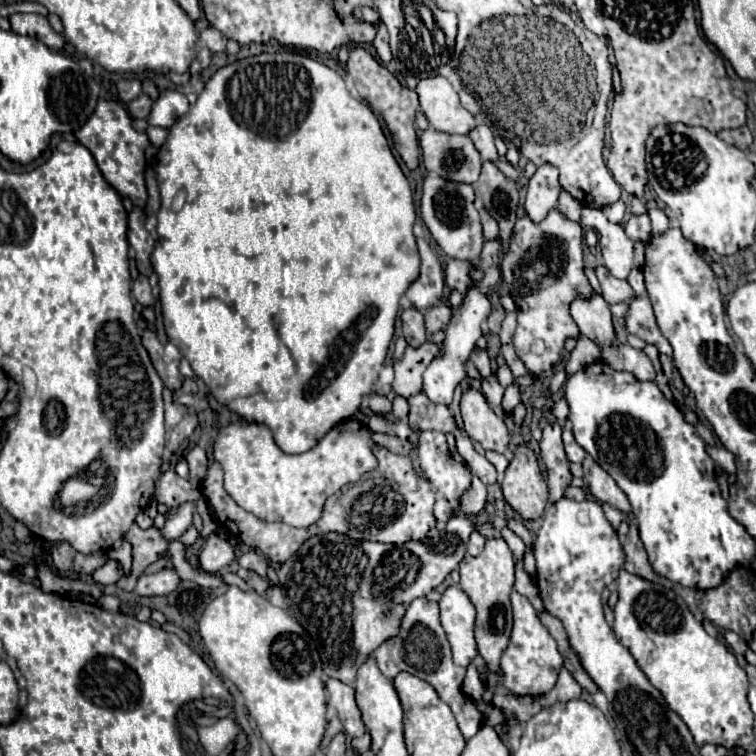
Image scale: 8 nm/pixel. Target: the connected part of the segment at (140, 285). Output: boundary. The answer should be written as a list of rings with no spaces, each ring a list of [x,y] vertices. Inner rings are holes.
[[[140,276],[140,278],[134,282],[134,286],[132,286],[132,294],[134,294],[134,298],[136,298],[142,306],[154,306],[152,288],[150,288],[146,276]]]

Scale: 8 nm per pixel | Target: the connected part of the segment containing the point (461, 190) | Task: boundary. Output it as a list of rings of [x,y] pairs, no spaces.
[[[428,174],[422,184],[420,214],[432,238],[450,258],[478,262],[484,236],[478,210],[474,208],[474,190],[470,184],[454,184],[452,180],[442,180],[442,176]]]

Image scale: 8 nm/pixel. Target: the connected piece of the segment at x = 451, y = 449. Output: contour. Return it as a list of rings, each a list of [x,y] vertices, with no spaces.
[[[422,432],[418,442],[416,442],[416,452],[418,452],[418,462],[420,468],[424,472],[424,478],[432,484],[434,492],[442,494],[448,502],[460,504],[462,494],[470,488],[470,480],[472,480],[472,472],[468,468],[468,464],[462,460],[462,456],[456,450],[456,440],[452,434],[444,434],[444,432]]]

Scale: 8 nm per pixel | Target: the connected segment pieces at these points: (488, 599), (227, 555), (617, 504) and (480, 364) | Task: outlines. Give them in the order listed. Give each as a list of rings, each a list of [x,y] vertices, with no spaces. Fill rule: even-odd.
[[[502,538],[486,540],[486,546],[480,556],[464,556],[458,566],[460,570],[460,588],[468,594],[472,604],[476,606],[476,642],[478,652],[486,660],[490,672],[500,674],[500,656],[510,642],[512,632],[512,606],[510,606],[510,592],[514,586],[514,556],[508,544]]]
[[[216,532],[210,534],[204,542],[202,554],[200,554],[200,568],[208,574],[216,574],[222,568],[230,566],[234,560],[234,548],[228,540],[220,538]]]
[[[586,456],[584,460],[584,482],[598,502],[608,502],[620,512],[630,512],[630,502],[626,494],[618,488],[614,478],[606,470],[602,470],[590,456]]]
[[[476,348],[476,350],[472,352],[470,360],[472,360],[472,364],[476,366],[476,370],[480,372],[480,376],[482,376],[482,378],[488,378],[488,376],[492,374],[492,370],[490,370],[490,358],[488,358],[488,354],[486,354],[484,350]]]

